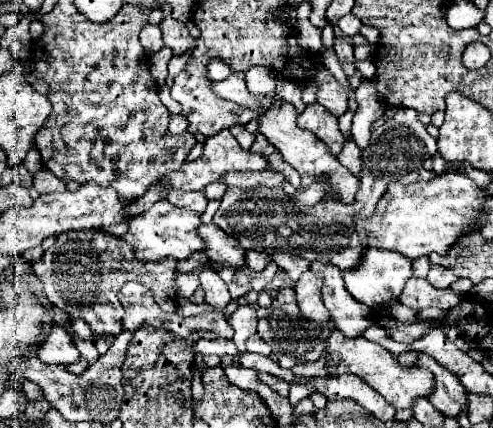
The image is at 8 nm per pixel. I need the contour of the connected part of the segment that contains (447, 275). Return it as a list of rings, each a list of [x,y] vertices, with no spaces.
[[[431,265],[429,269],[429,275],[427,275],[427,281],[437,287],[437,289],[447,289],[451,283],[457,281],[457,275],[447,269],[447,267],[441,267],[441,265]]]

